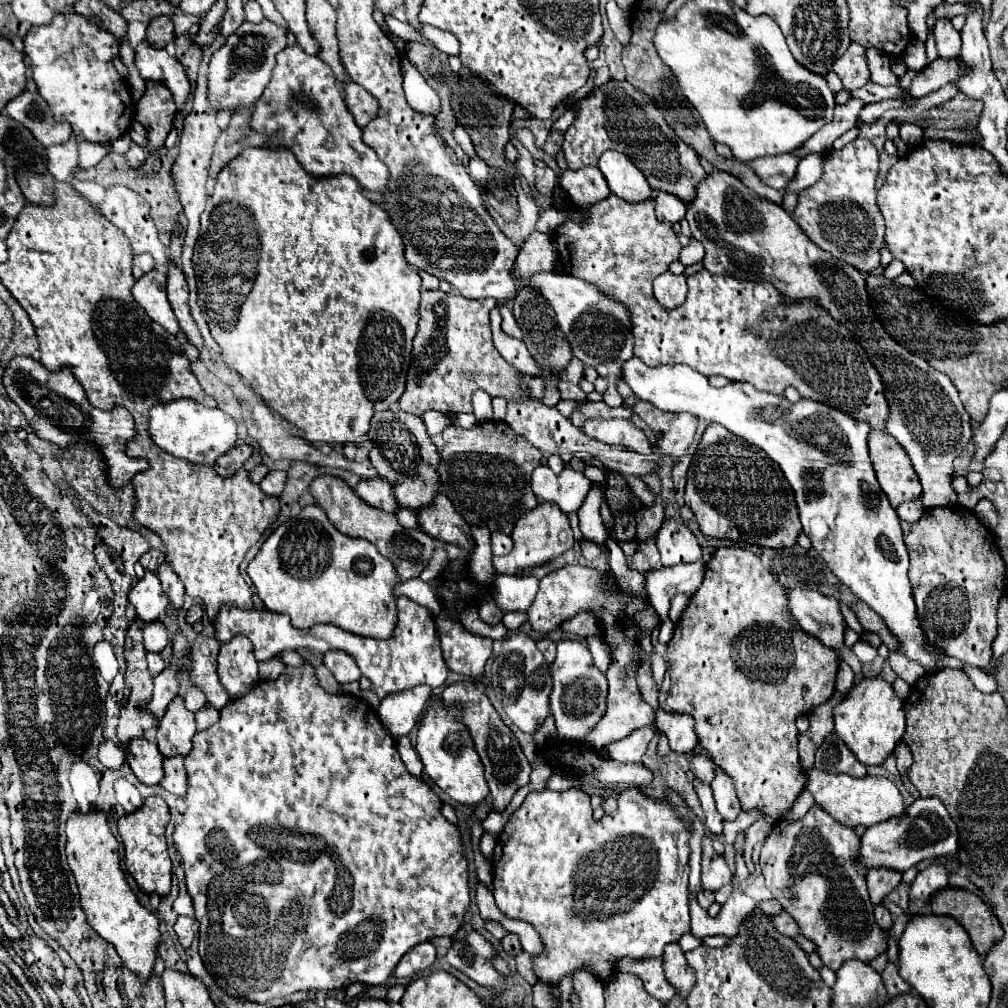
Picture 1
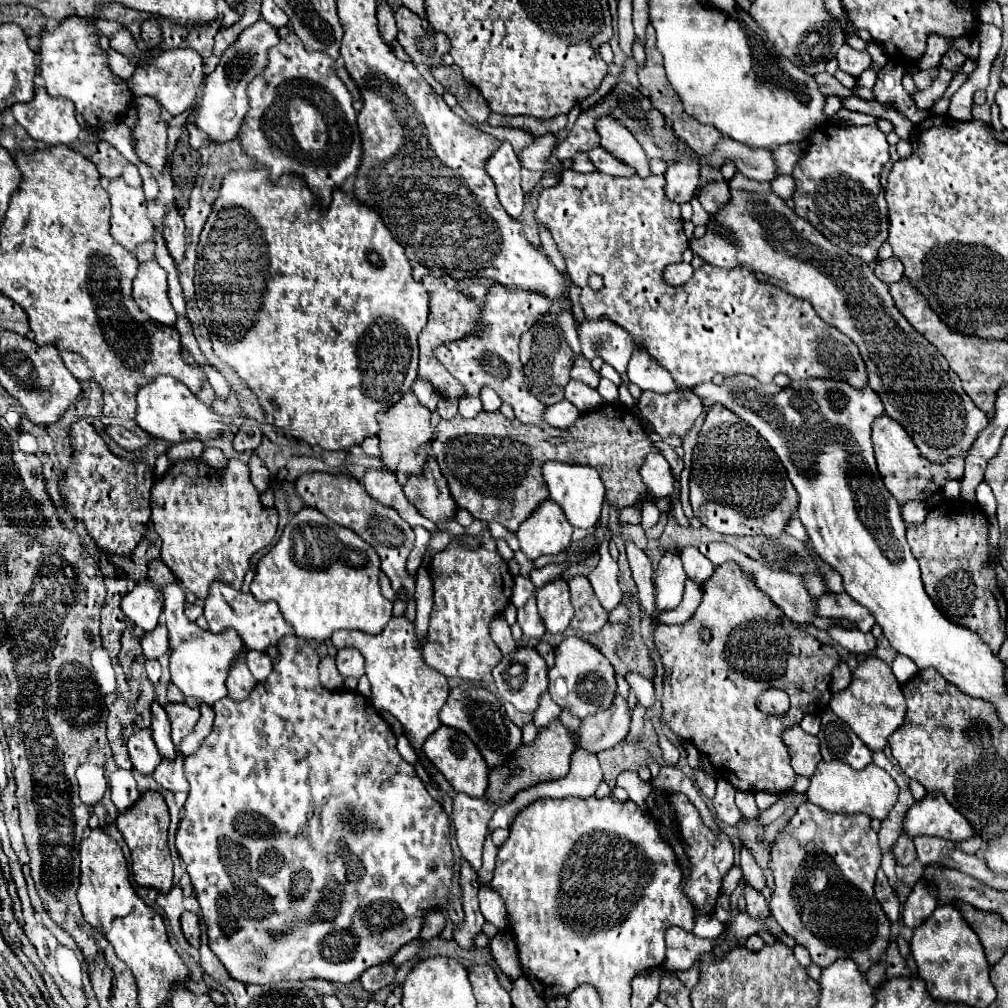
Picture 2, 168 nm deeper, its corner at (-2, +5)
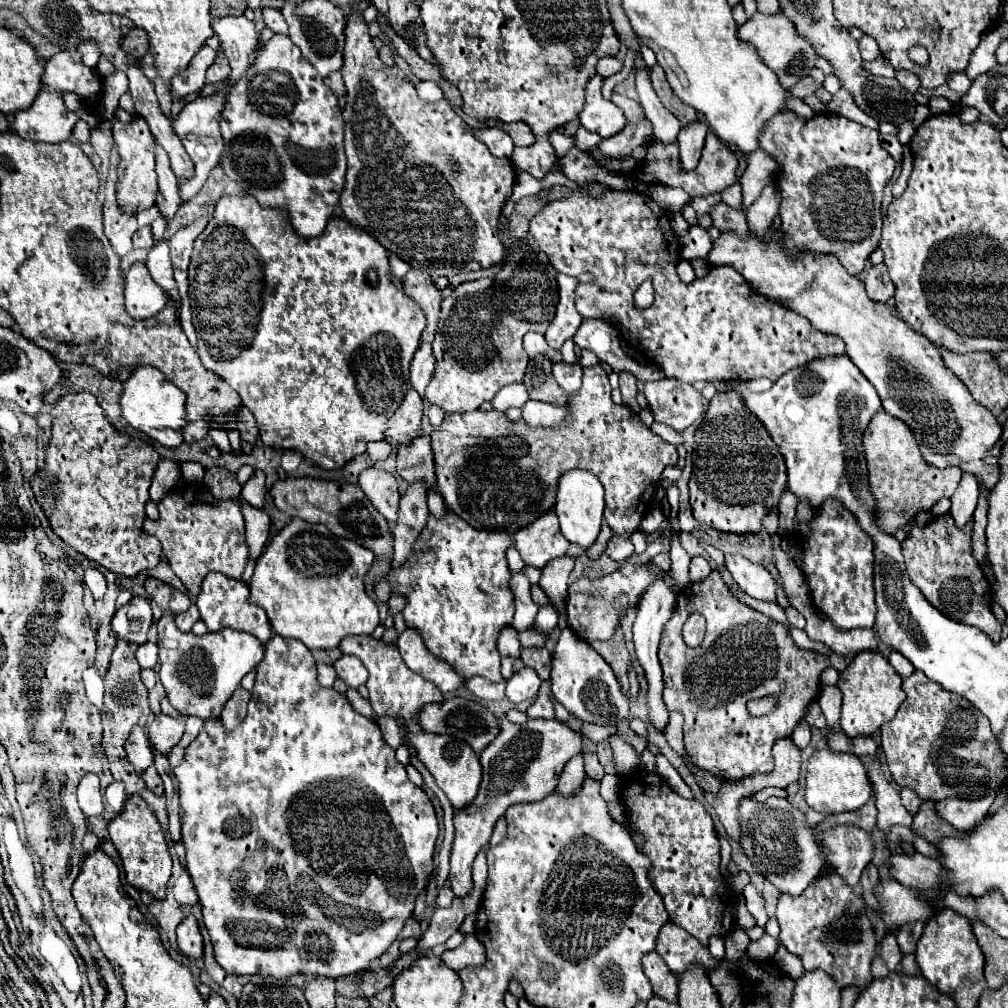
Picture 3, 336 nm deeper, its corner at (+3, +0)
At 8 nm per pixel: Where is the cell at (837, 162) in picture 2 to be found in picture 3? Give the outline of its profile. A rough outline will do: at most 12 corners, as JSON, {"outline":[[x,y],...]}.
{"outline":[[777,114],[787,256],[863,272],[895,160],[835,114]]}

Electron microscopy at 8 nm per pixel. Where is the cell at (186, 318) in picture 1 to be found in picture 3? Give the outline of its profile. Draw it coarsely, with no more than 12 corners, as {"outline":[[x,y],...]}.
{"outline":[[155,146],[159,176],[157,208],[173,218],[179,208],[179,182],[163,146]]}

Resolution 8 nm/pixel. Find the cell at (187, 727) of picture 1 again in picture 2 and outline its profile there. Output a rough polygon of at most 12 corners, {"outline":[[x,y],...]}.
{"outline":[[184,703],[164,709],[172,723],[172,741],[178,747],[192,733],[200,713]]}

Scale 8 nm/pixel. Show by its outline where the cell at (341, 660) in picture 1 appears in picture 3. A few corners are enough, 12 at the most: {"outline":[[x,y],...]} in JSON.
{"outline":[[341,656],[337,676],[359,688],[367,682],[367,670],[357,656]]}

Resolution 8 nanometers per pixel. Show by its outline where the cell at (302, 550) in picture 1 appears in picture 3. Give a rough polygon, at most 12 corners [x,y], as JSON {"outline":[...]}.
{"outline":[[293,518],[249,602],[309,650],[373,634],[375,554]]}

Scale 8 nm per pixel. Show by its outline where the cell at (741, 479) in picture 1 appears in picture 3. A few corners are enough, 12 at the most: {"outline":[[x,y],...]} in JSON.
{"outline":[[741,394],[695,432],[695,520],[757,532],[787,468]]}

